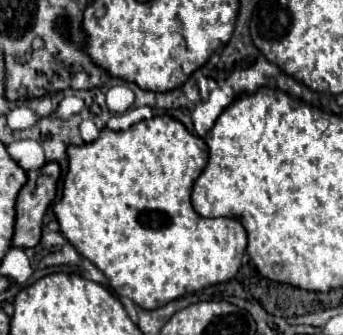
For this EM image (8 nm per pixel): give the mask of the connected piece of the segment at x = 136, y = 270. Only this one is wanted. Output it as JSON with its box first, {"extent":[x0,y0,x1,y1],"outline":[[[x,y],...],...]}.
{"extent":[54,116,246,310],"outline":[[[154,116],[150,120],[142,120],[134,126],[130,126],[128,130],[120,130],[114,132],[110,128],[104,128],[100,132],[100,136],[90,142],[90,144],[80,144],[80,146],[68,146],[68,174],[64,178],[64,190],[62,190],[62,198],[58,204],[54,204],[54,214],[58,218],[60,224],[60,232],[64,234],[64,238],[78,250],[78,254],[82,254],[84,258],[88,258],[110,282],[110,286],[120,294],[120,296],[128,296],[132,302],[136,302],[140,308],[144,310],[156,310],[164,304],[168,304],[170,300],[176,300],[180,296],[184,296],[186,292],[194,292],[212,284],[220,284],[220,282],[228,282],[230,278],[234,278],[234,274],[240,268],[244,250],[246,250],[246,232],[242,228],[242,224],[234,218],[218,218],[218,220],[206,220],[202,216],[198,216],[190,204],[190,192],[192,192],[192,184],[194,180],[200,176],[200,172],[204,170],[206,162],[208,162],[208,146],[202,138],[190,134],[178,120],[170,118],[170,116]]]}

